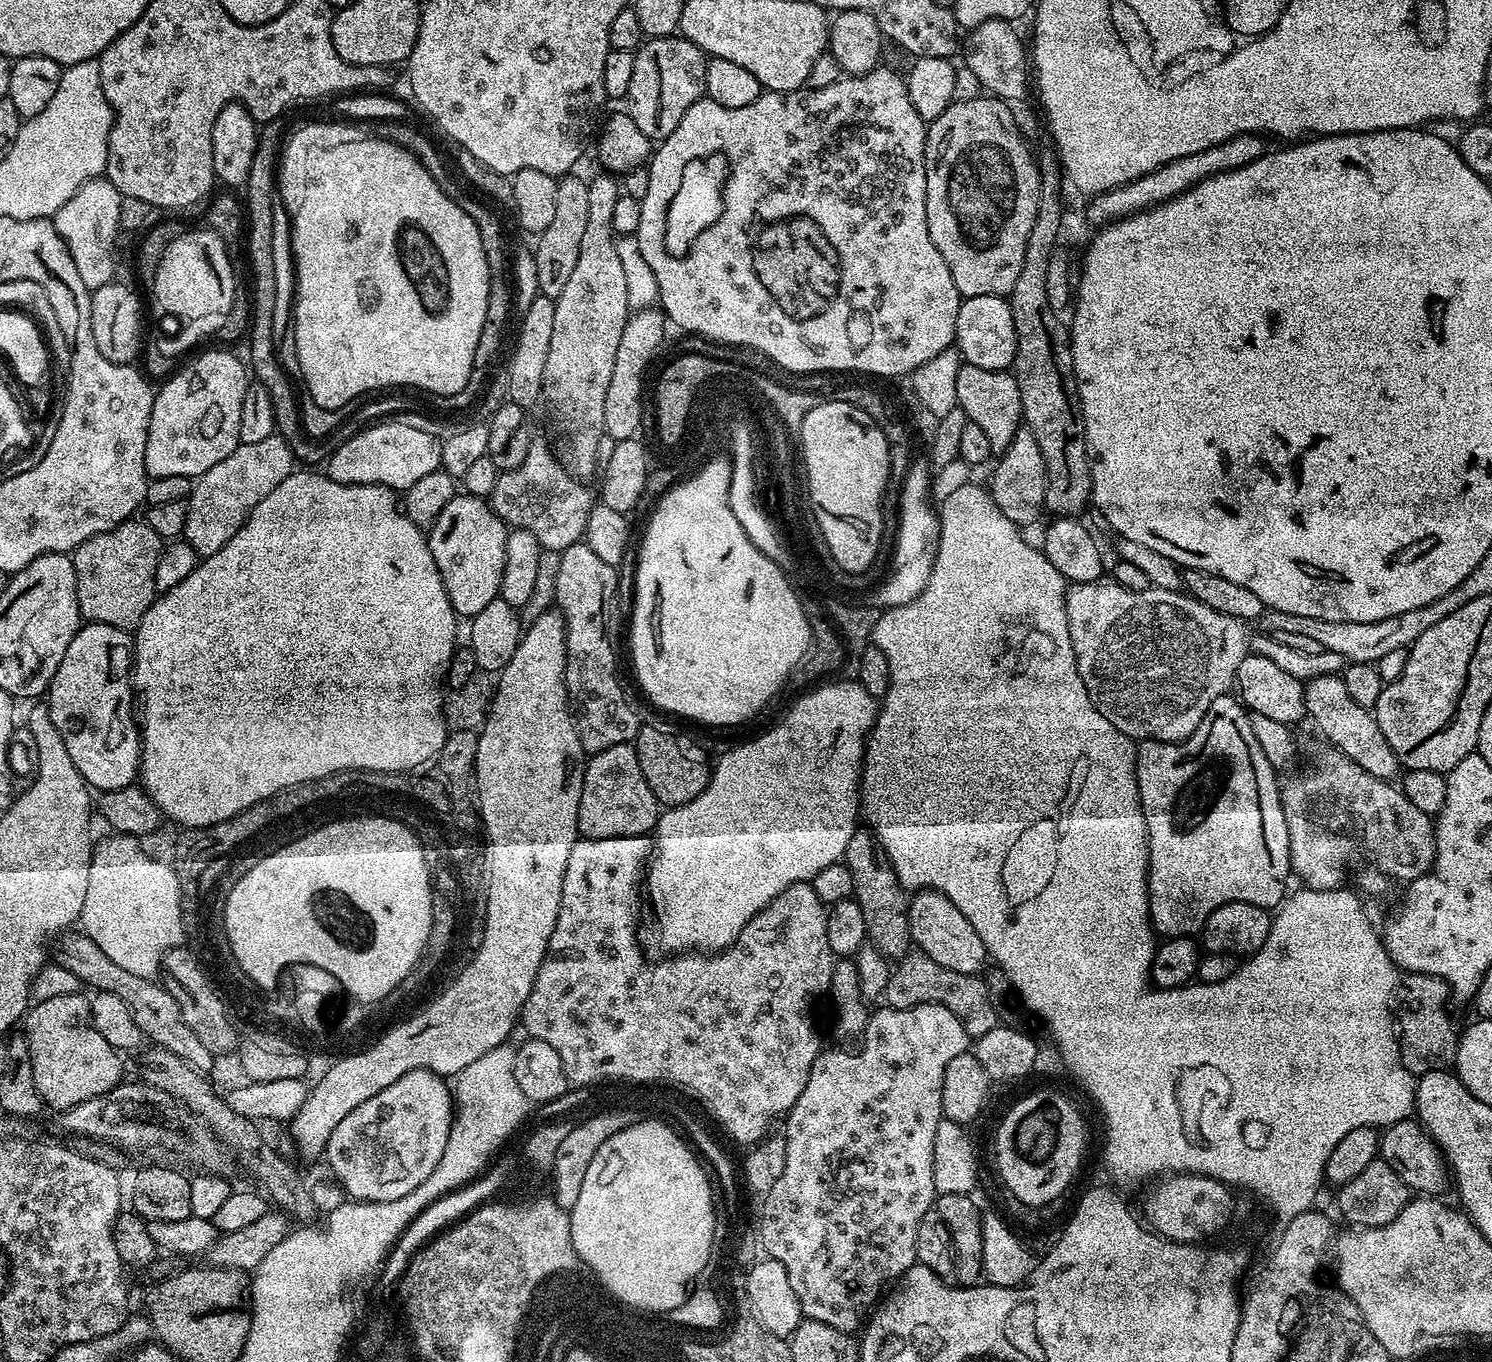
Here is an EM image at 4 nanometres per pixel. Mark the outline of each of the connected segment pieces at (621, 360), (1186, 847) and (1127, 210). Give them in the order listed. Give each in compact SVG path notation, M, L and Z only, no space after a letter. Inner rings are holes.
M653 306L651 308L642 308L633 311L629 315L628 321L626 322L626 330L622 330L622 342L618 342L618 358L614 362L614 375L610 377L610 386L606 389L606 410L604 411L604 431L609 434L612 438L617 440L631 440L637 435L636 432L640 428L640 419L644 416L644 371L648 368L648 363L652 360L652 355L660 348L660 343L664 340L664 324L666 325L666 317L659 307Z
M1225 694L1214 698L1214 702L1210 702L1210 710L1206 710L1202 722L1198 722L1198 726L1194 730L1194 734L1190 734L1186 739L1179 742L1139 741L1136 750L1136 781L1148 831L1148 916L1152 920L1153 929L1161 937L1195 937L1197 934L1203 933L1206 918L1210 918L1210 914L1214 914L1214 910L1218 910L1218 906L1226 906L1226 902L1250 902L1254 906L1272 910L1285 899L1284 891L1288 888L1288 876L1290 877L1288 863L1290 846L1288 845L1286 818L1280 801L1281 785L1278 780L1276 784L1277 769L1272 767L1266 754L1262 754L1262 746L1258 746L1258 738L1254 738L1254 730L1250 730L1248 714L1248 709L1235 695Z
M1240 133L1218 146L1211 147L1210 150L1174 159L1166 166L1159 167L1158 170L1151 171L1150 174L1142 175L1130 183L1093 195L1089 199L1091 202L1086 210L1086 216L1092 223L1096 224L1095 226L1102 226L1111 221L1123 219L1128 215L1135 215L1147 208L1156 207L1180 196L1185 190L1193 188L1198 182L1215 173L1240 168L1243 165L1248 165L1250 161L1257 160L1267 151L1268 146L1264 143L1266 143L1265 139L1259 133Z

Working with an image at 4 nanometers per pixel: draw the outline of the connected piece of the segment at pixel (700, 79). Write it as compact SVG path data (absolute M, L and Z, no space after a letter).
M679 34L653 36L636 49L626 112L651 142L662 141L674 134L674 126L682 122L682 114L686 114L686 110L705 95L708 62L709 57L701 48Z

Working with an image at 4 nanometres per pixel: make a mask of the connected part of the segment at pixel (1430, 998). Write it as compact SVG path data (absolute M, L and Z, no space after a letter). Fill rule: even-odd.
M1409 972L1403 977L1402 988L1412 992L1404 1000L1404 1013L1399 1013L1398 1020L1404 1023L1398 1032L1400 1041L1400 1057L1402 1062L1411 1070L1412 1075L1419 1078L1428 1072L1428 1060L1440 1068L1436 1063L1436 1052L1429 1055L1429 1048L1444 1048L1444 1044L1456 1044L1458 1039L1458 1027L1452 1021L1452 1012L1448 1009L1450 1001L1450 989L1445 980L1439 980L1436 976L1422 974L1421 972Z

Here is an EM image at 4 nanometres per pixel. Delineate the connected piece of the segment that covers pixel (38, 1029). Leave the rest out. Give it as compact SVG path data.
M66 993L35 1001L23 1017L22 1028L30 1046L34 1086L38 1086L38 1094L49 1109L73 1108L78 1102L106 1094L121 1083L121 1053L98 1034L92 1021L92 1001L87 995Z

